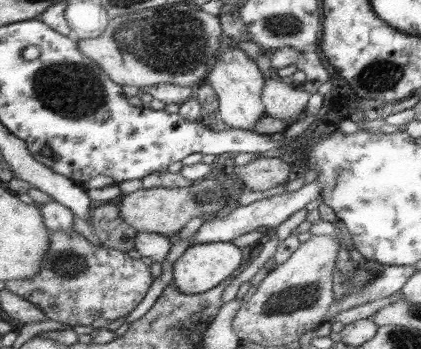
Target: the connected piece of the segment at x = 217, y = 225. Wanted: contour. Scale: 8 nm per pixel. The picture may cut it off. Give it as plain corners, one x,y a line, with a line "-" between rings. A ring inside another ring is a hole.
314,180
294,192
284,192
272,197
263,198
246,206
238,205
228,215
206,219
198,229
198,232
190,239
190,246
202,243
232,242
238,236
253,232
258,227
277,228
290,215
300,211
300,209
304,209
308,203
318,199
320,191
322,191
322,186
318,184
318,180

